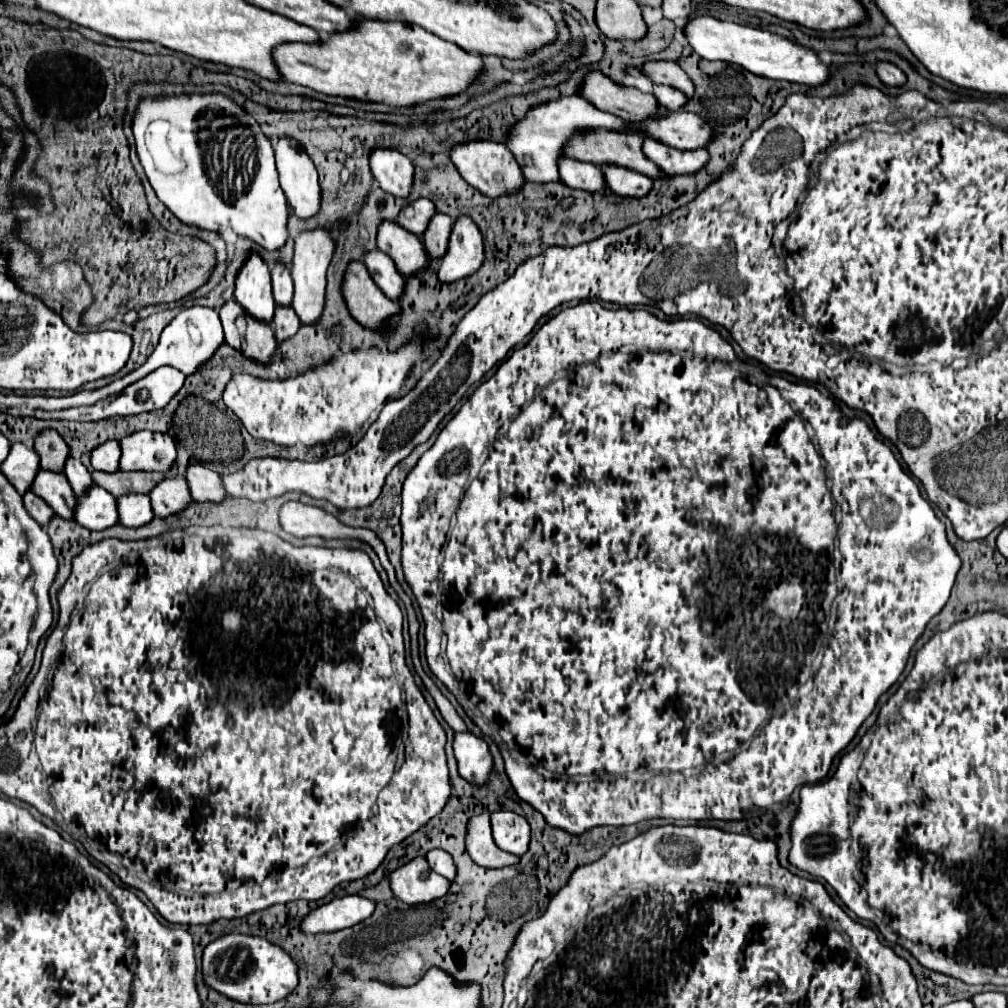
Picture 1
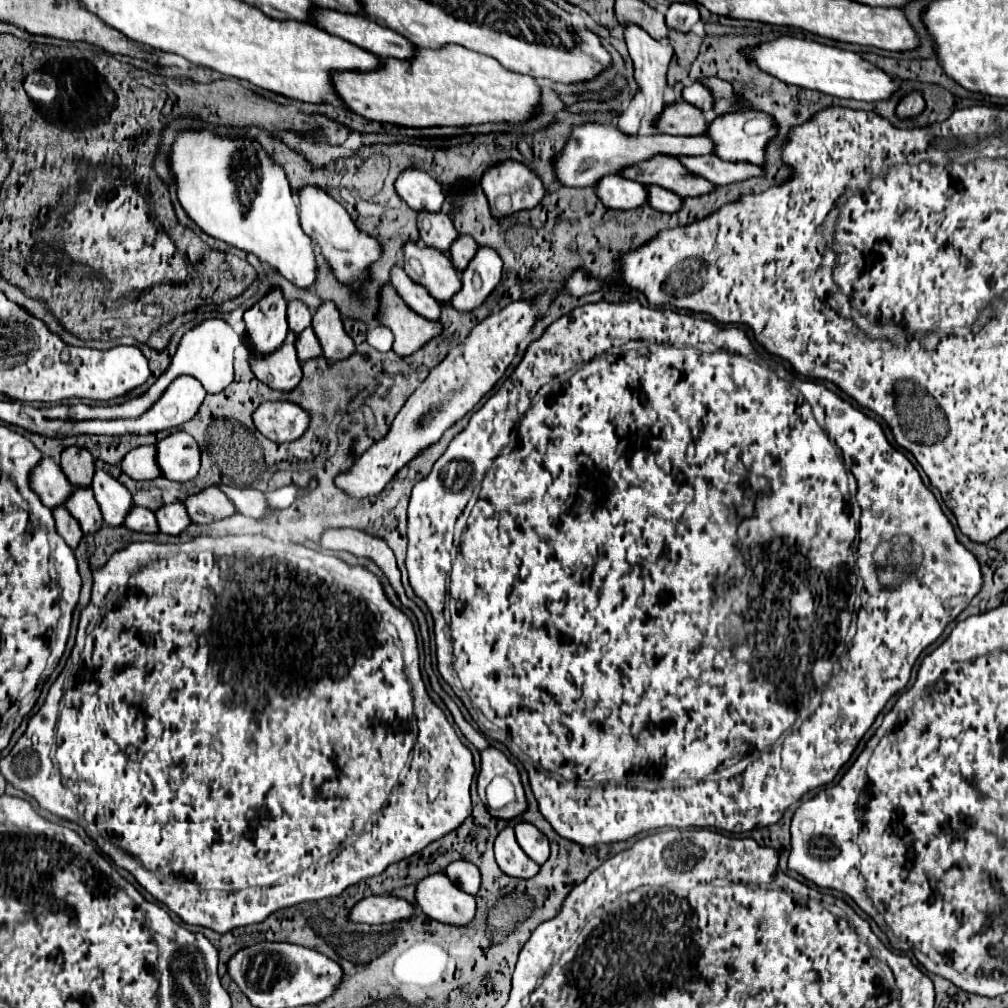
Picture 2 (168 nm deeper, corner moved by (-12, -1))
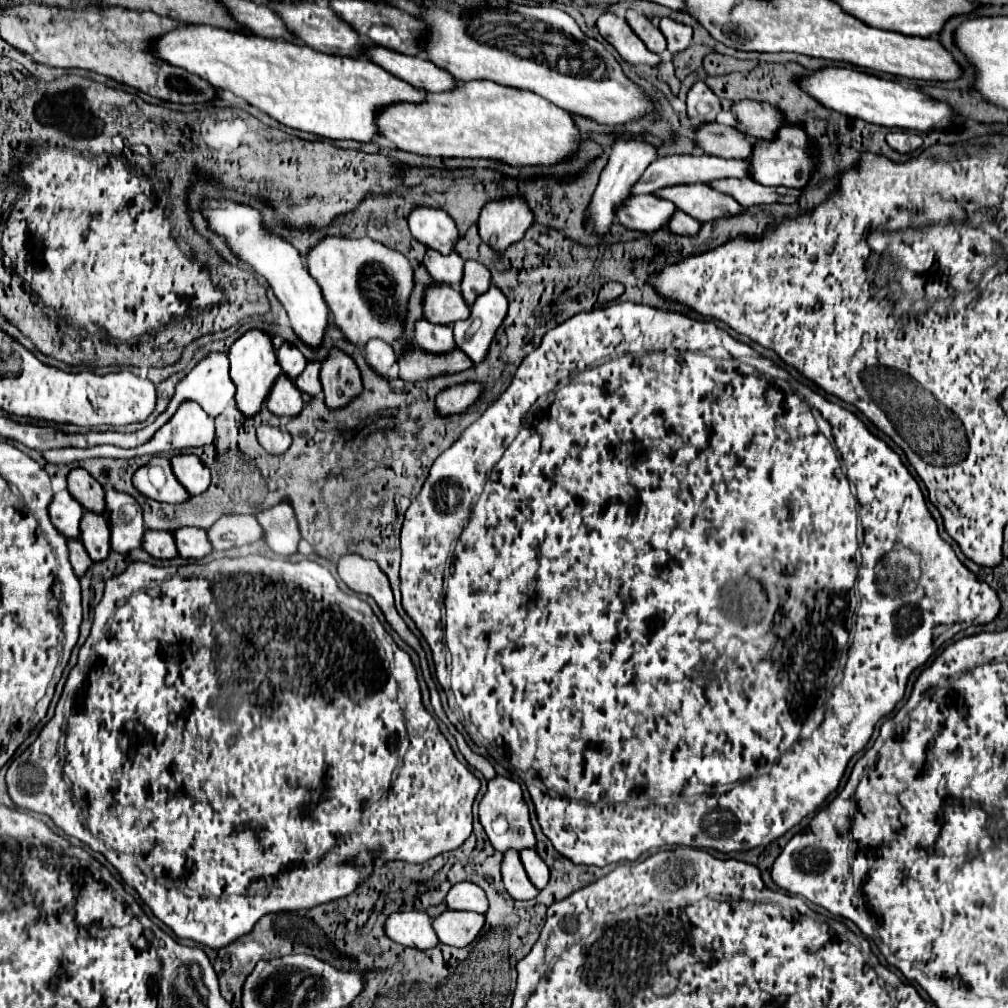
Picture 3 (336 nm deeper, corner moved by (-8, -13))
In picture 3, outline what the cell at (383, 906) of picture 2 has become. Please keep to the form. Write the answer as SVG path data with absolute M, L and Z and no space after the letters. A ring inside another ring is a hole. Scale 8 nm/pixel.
M426 911L392 913L386 921L386 933L392 941L416 949L432 949L440 943L432 927L432 917Z

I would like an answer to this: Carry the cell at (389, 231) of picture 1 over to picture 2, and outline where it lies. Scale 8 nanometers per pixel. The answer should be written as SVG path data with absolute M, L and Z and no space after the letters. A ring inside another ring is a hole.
M416 241L404 243L404 271L408 277L428 289L440 303L450 301L452 293L460 289L460 275L452 261L438 249L418 245Z

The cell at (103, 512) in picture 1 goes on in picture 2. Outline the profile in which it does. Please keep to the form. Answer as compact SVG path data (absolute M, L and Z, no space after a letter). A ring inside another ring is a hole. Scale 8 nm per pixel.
M134 505L128 515L124 517L124 525L132 531L144 531L144 533L152 533L152 531L158 531L158 525L156 525L156 517L150 509L144 509L144 507L138 507Z

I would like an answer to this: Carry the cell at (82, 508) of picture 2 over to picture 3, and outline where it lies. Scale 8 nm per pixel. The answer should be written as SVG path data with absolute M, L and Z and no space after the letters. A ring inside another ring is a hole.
M84 513L84 525L82 525L82 537L88 555L92 561L106 561L112 547L110 547L110 525L108 521L96 513Z

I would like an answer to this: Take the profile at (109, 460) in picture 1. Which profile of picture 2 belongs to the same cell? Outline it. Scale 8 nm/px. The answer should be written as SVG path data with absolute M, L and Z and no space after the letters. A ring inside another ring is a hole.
M142 445L136 447L132 451L126 453L126 457L120 461L120 469L140 481L140 479L156 479L160 477L160 469L156 469L156 461L154 461L154 445Z

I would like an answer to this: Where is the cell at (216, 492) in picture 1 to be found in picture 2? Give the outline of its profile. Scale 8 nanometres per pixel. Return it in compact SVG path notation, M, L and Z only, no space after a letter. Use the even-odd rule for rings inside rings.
M218 485L218 489L234 503L236 511L248 517L264 517L264 513L270 509L264 493L254 489L254 487L228 487L228 485Z

